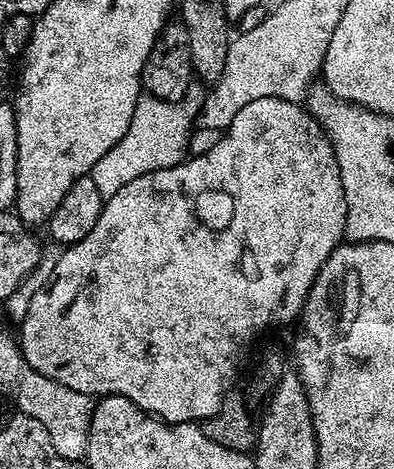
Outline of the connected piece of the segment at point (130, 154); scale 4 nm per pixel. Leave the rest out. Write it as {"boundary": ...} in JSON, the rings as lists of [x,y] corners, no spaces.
{"boundary":[[[196,87],[189,88],[188,94],[181,101],[163,101],[157,97],[141,96],[134,107],[134,115],[130,119],[130,127],[126,127],[126,135],[118,139],[118,143],[98,163],[94,163],[90,176],[102,196],[107,199],[126,187],[126,183],[138,179],[141,175],[150,175],[150,171],[162,171],[174,167],[185,160],[188,149],[188,132],[200,116],[200,106],[204,104],[205,94],[199,93]]]}

